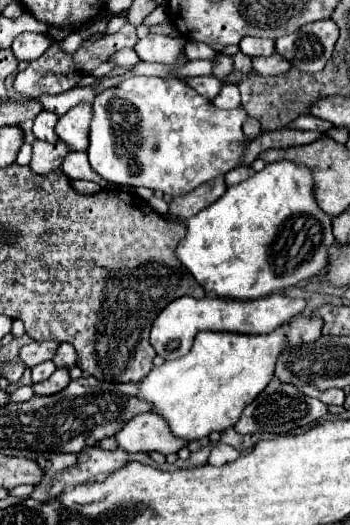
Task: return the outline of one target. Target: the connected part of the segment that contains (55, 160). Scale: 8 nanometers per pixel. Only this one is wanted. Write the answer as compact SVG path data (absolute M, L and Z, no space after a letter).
M35 141L33 143L33 157L31 157L31 163L29 167L35 171L35 173L51 173L53 169L59 169L61 167L61 161L67 153L67 145L63 145L61 141L57 143L45 143L45 141Z

